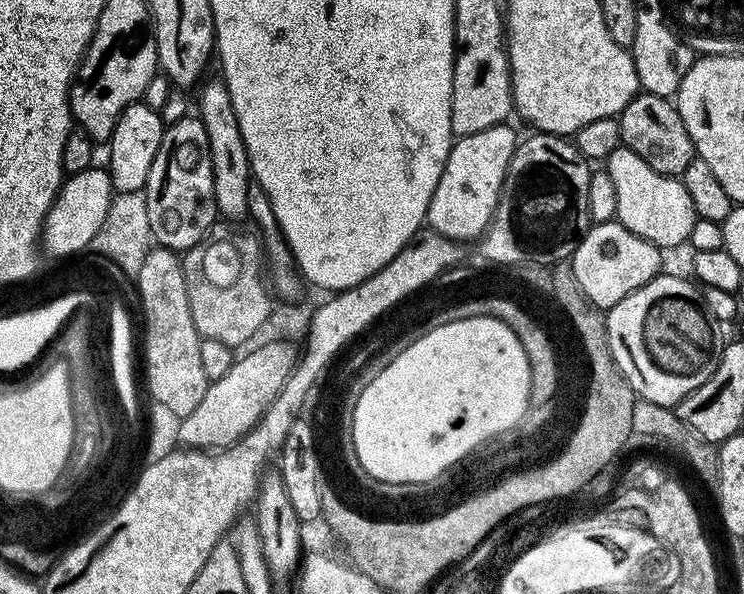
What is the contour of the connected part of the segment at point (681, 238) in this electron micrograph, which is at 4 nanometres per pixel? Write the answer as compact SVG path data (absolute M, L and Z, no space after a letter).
M623 146L608 156L606 170L614 182L614 194L618 198L618 223L661 250L688 244L688 235L690 230L694 230L694 222L698 217L694 202L690 202L690 194L686 194L683 179L658 174L658 170L646 166L646 162L642 162L634 150Z

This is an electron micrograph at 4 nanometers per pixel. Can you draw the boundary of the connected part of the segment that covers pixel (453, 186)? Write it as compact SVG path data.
M511 123L495 124L490 130L478 130L478 134L461 136L455 141L448 155L442 178L430 198L427 223L448 240L479 241L488 231L493 212L502 200L504 179L512 156L516 153L518 135Z

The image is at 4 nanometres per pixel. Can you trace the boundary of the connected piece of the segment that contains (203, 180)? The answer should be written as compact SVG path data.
M189 114L165 127L162 146L158 146L158 154L154 154L143 194L152 238L159 247L183 254L211 233L208 231L218 220L218 213L214 202L210 141L206 139L206 126L202 126L199 115Z

